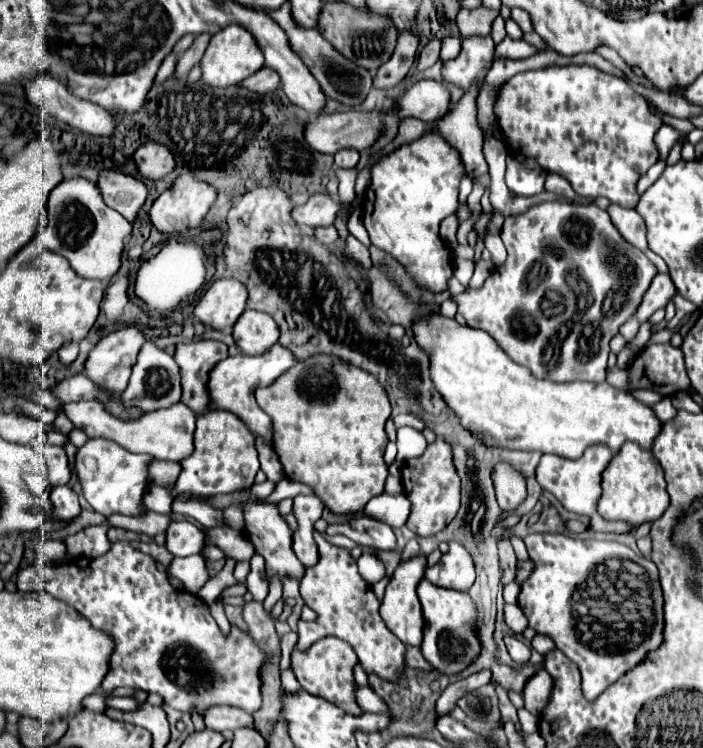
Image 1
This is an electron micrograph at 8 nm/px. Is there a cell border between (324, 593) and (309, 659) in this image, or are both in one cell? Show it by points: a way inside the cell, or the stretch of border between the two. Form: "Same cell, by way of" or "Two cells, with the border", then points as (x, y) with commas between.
Two cells, with the border (297, 647), (304, 651), (323, 637), (337, 636), (340, 640), (344, 640), (344, 642), (348, 642), (352, 646), (359, 662)

